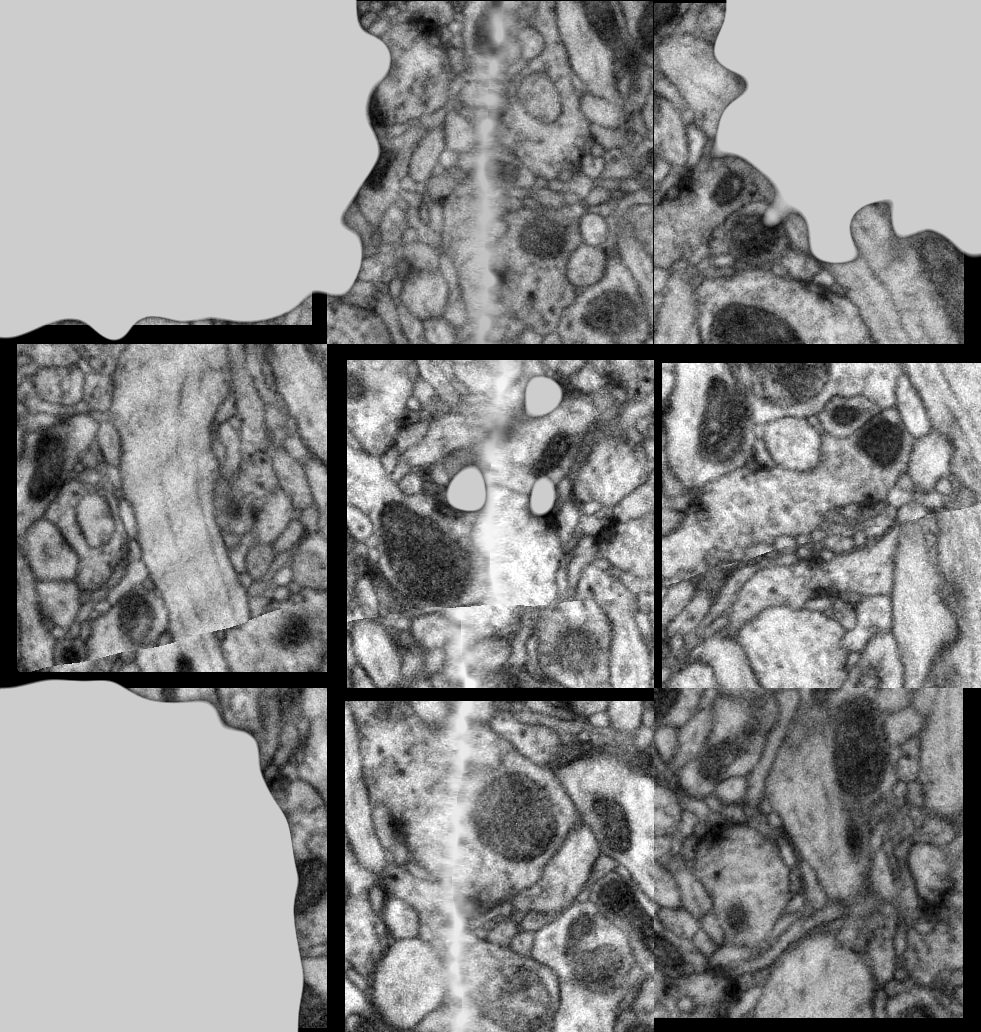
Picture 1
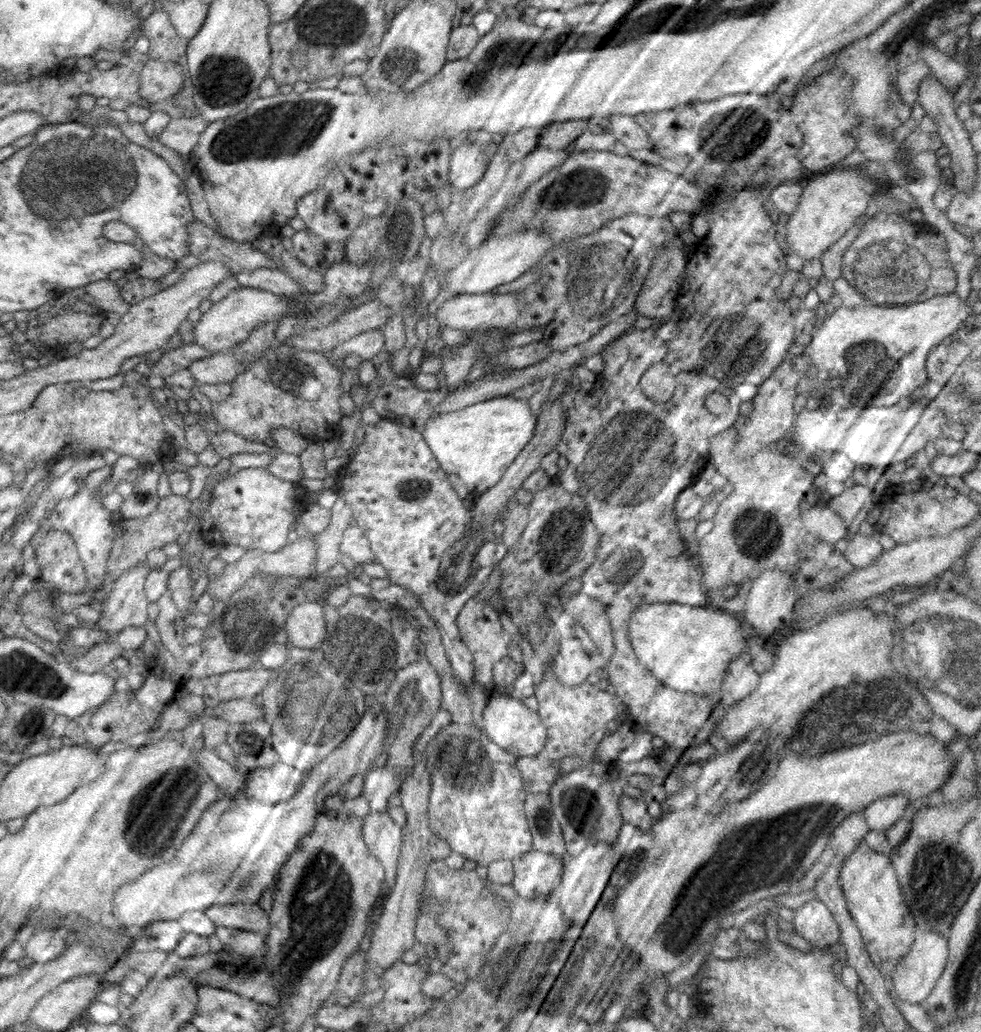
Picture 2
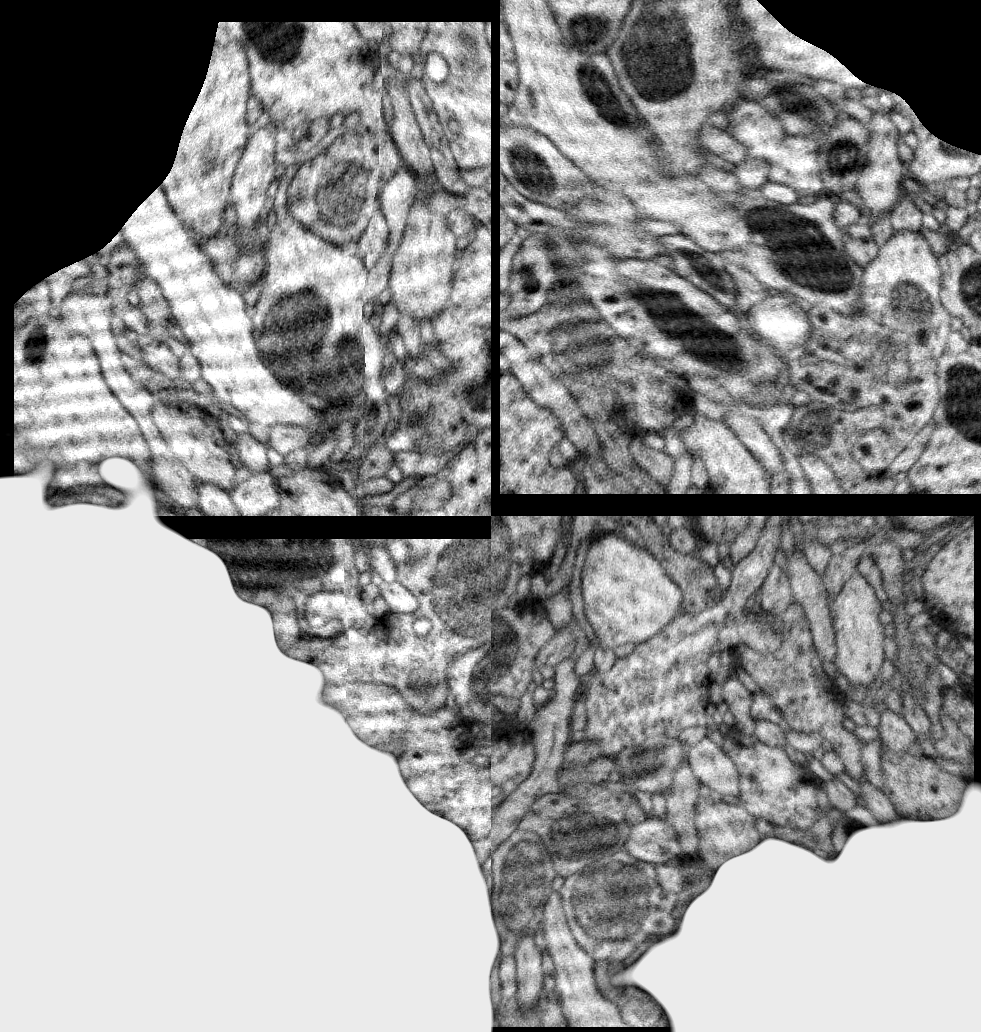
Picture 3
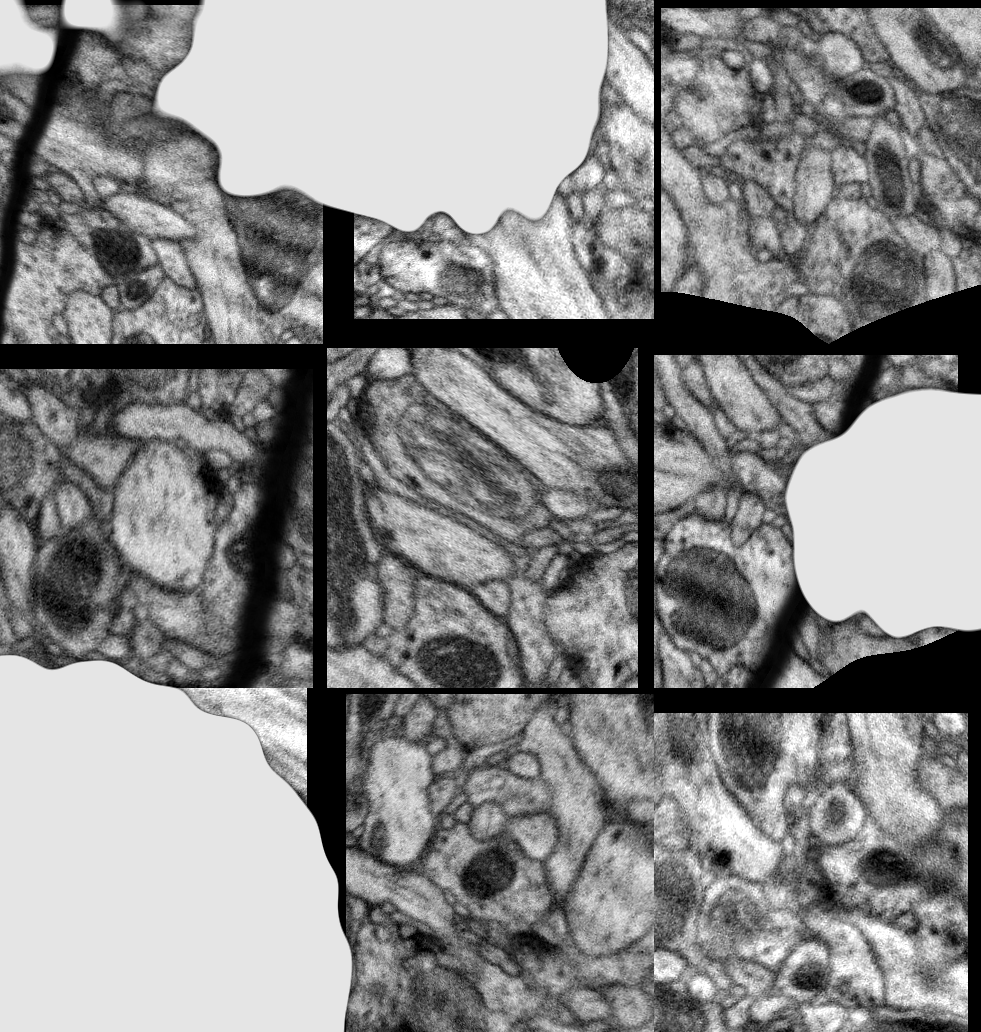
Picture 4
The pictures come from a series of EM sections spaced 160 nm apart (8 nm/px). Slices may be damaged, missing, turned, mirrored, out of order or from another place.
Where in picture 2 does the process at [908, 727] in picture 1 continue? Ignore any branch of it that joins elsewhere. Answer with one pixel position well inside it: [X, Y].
[880, 814]

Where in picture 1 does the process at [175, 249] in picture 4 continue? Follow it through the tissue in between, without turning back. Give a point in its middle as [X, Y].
[911, 410]

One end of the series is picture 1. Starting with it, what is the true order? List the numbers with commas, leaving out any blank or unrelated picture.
1, 4, 2, 3

